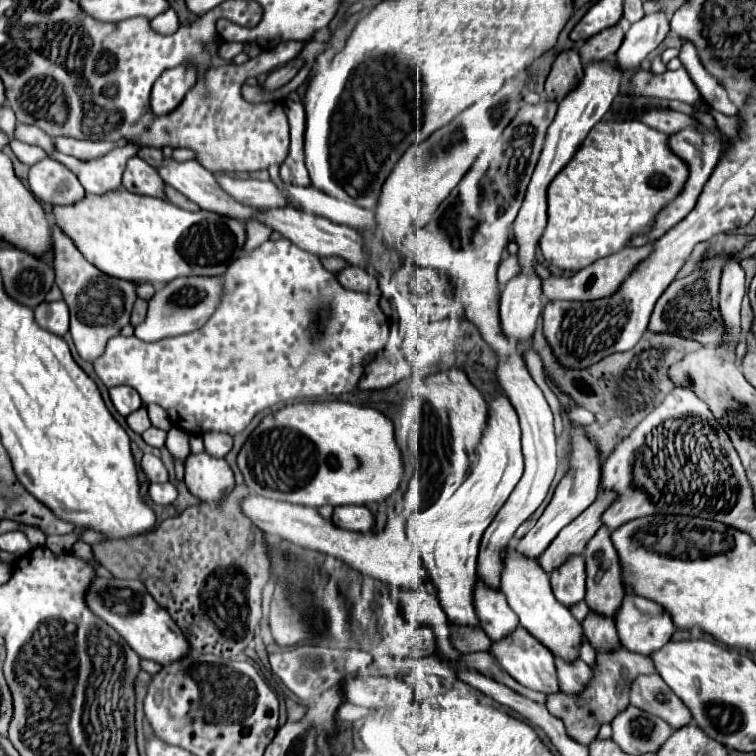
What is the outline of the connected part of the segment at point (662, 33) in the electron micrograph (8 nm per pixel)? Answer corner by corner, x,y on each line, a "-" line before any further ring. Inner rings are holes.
663,12
643,16
639,22
631,24
621,48
615,54
615,64
621,72
633,72
639,68
641,60
655,50
661,40
669,34
669,18

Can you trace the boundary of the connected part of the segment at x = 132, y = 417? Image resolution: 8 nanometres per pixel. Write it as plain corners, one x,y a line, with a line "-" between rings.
141,406
141,408
135,410
133,414
129,414
129,416
127,416
127,424
129,424
129,428
131,428
133,432
137,432
137,434
143,434
147,428
151,428
151,420
149,420
149,416
147,416
147,408

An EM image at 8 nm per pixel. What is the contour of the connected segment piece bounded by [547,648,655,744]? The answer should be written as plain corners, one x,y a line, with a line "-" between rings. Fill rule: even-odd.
611,648
611,650
597,650
597,662
591,670
595,670
595,682
591,682
591,686
587,686
583,694
571,696
571,694
555,692
547,696
547,710
551,710
551,714
561,718
567,728
567,734
581,744
589,744
597,736
599,726
603,722
611,722
611,718
617,712
629,706
631,682
639,674
653,674
655,666
651,658
643,654
631,654
631,650
627,648

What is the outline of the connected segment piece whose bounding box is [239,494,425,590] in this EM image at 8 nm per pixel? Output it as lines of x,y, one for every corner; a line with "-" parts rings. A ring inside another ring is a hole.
247,494
245,498
239,500
239,506
243,514
265,534
279,536
301,548
311,548
311,550
333,554
341,558
343,562
347,562
349,566
353,566
355,570
369,574
381,582
387,582
393,586
405,586
413,590
423,588
425,570
423,570
421,558
413,552
411,544
407,542
407,534
405,534
407,518
405,516
399,516
393,522
389,522
385,530
379,534
361,534
361,532
349,532
349,530
333,526
331,522
321,518
319,508
313,508
313,506
277,502
273,498
263,498
259,494

